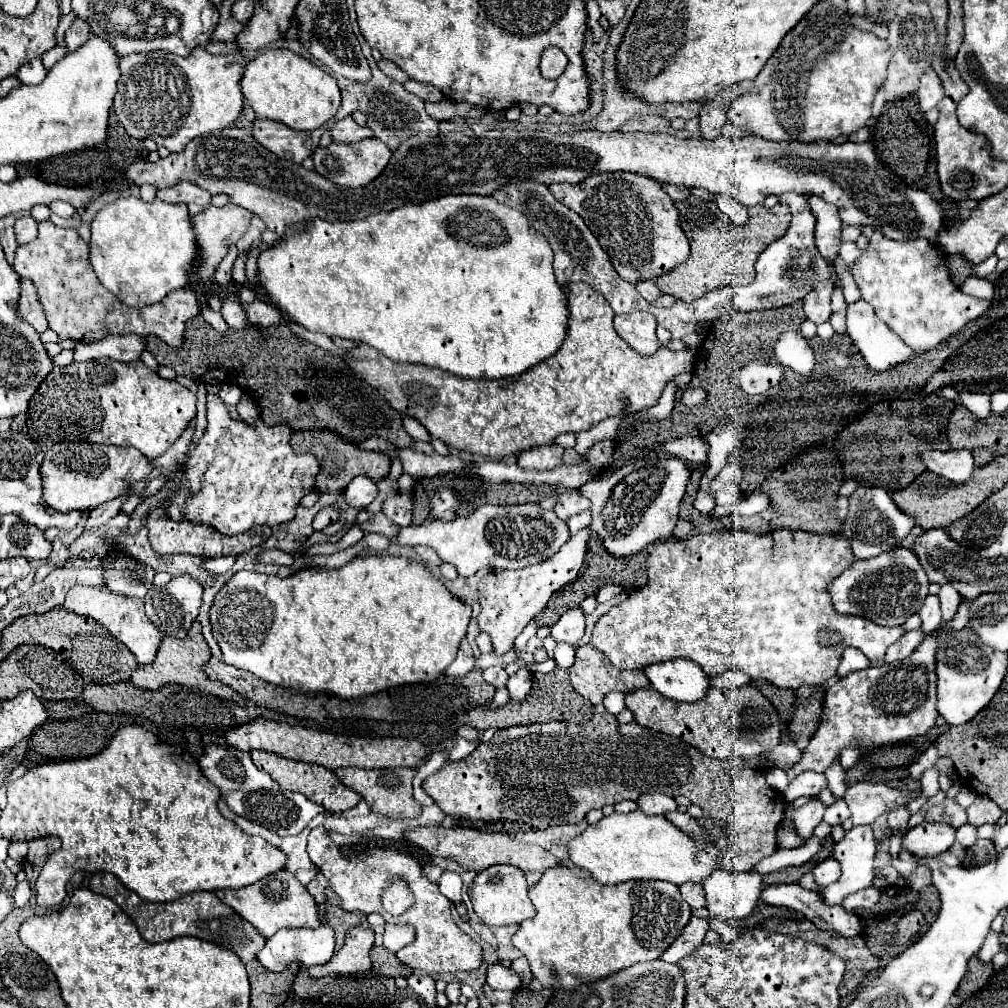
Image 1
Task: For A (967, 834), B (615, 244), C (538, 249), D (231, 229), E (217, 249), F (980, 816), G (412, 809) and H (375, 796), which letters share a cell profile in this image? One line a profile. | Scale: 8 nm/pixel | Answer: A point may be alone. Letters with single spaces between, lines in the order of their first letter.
A
B
C
D E
F
G H

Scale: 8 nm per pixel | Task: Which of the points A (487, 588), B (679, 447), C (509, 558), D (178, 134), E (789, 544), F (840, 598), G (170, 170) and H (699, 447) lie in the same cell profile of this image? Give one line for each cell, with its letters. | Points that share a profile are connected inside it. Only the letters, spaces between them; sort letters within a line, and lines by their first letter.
A
B H
C
D
E
F
G

